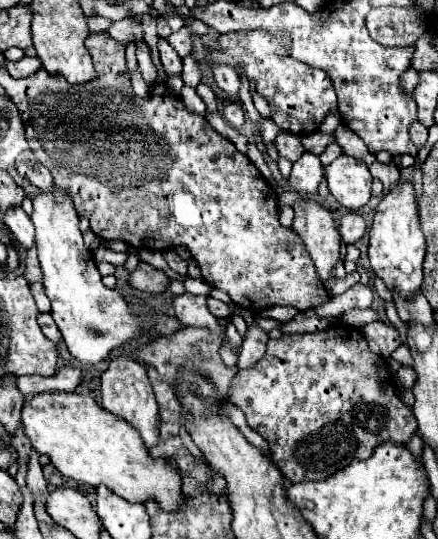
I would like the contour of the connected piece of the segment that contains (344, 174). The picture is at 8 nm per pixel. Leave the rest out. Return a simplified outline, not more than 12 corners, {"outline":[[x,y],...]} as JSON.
{"outline":[[341,154],[325,168],[335,200],[349,210],[371,198],[363,160]]}

